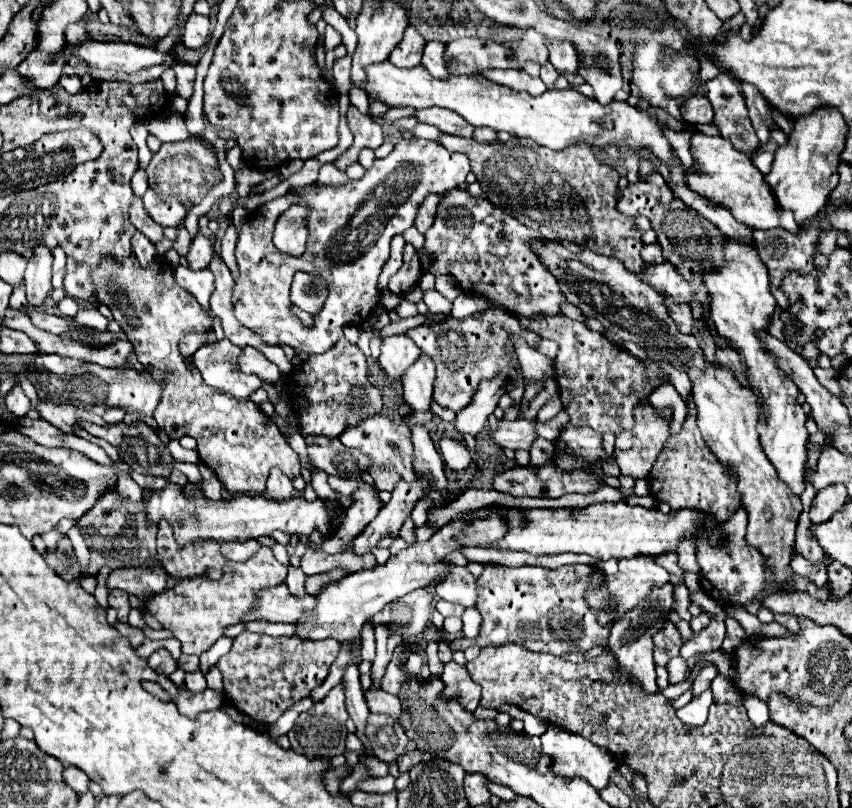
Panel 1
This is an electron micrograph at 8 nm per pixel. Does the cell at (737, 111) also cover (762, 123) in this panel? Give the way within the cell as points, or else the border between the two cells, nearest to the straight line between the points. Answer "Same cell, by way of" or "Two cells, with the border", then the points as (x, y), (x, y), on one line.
Two cells, with the border (740, 83), (741, 92), (743, 93), (743, 96), (746, 100), (749, 118), (751, 119), (753, 130), (755, 131), (757, 138), (760, 140), (760, 143)

